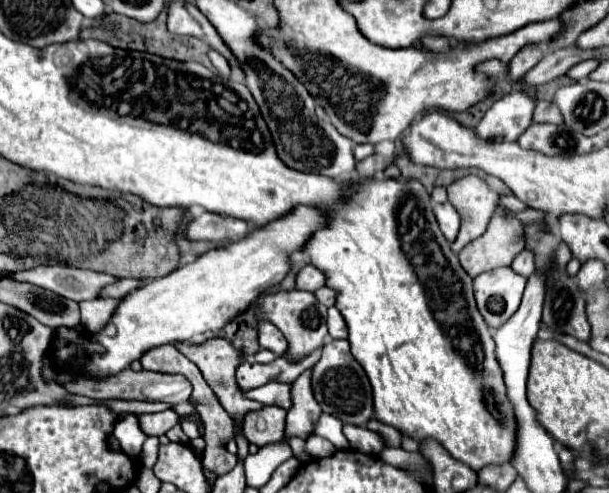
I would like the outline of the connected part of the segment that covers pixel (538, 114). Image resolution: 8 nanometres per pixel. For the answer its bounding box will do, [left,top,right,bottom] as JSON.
[533,101,563,125]

